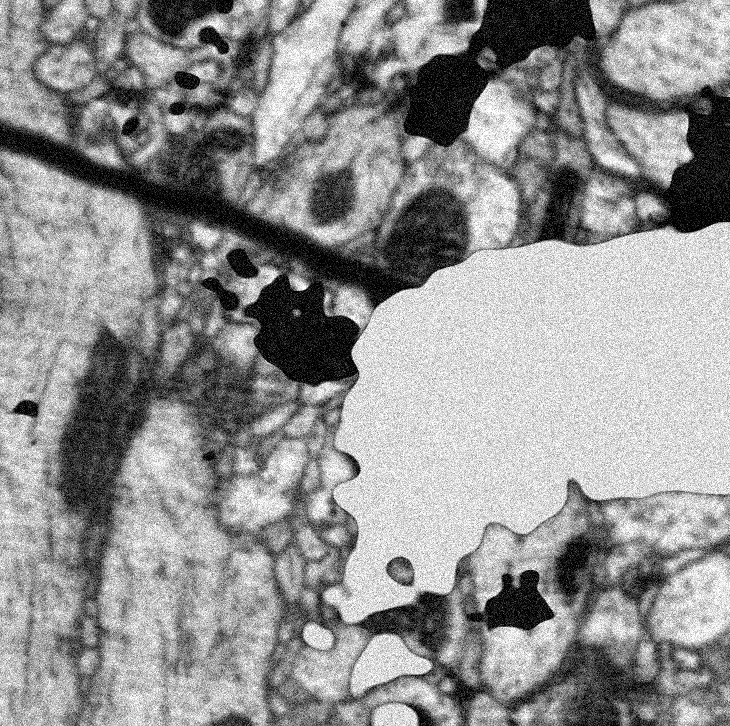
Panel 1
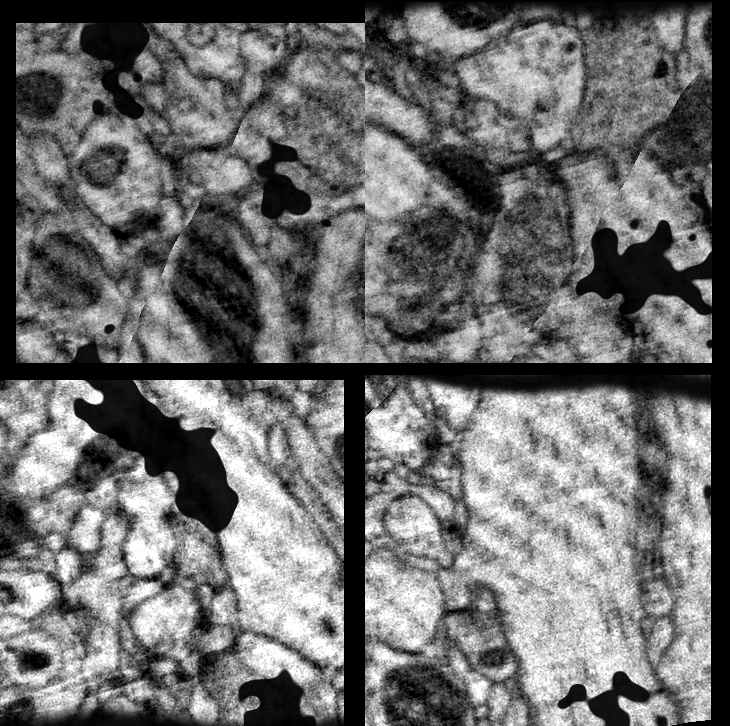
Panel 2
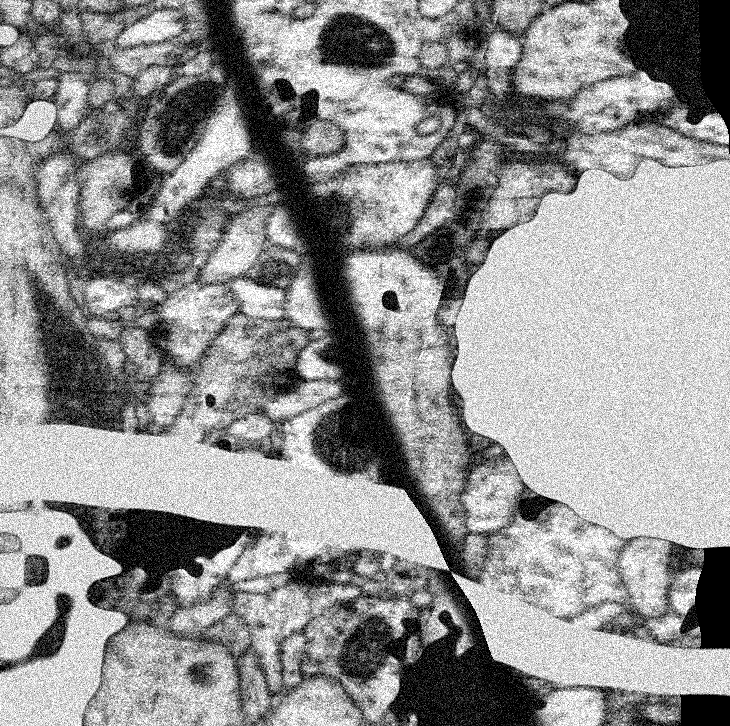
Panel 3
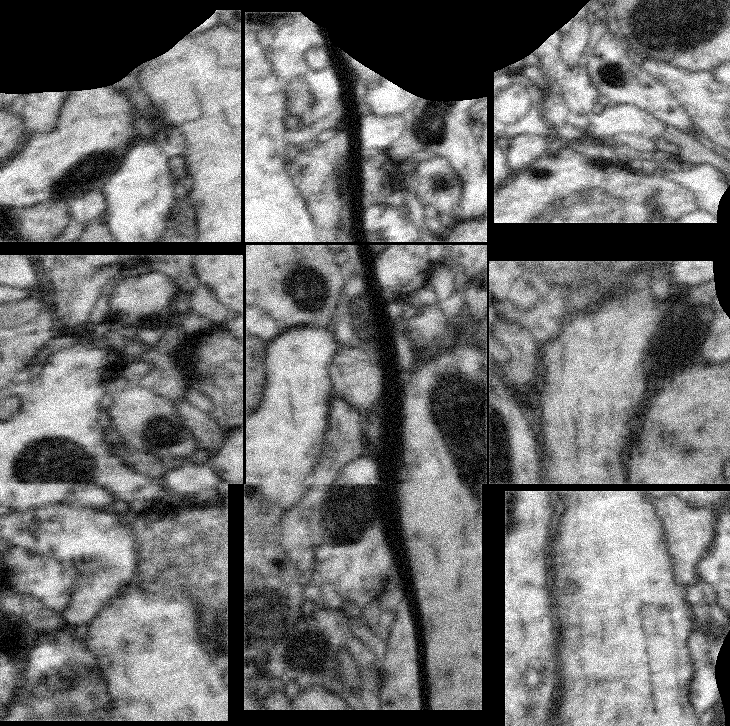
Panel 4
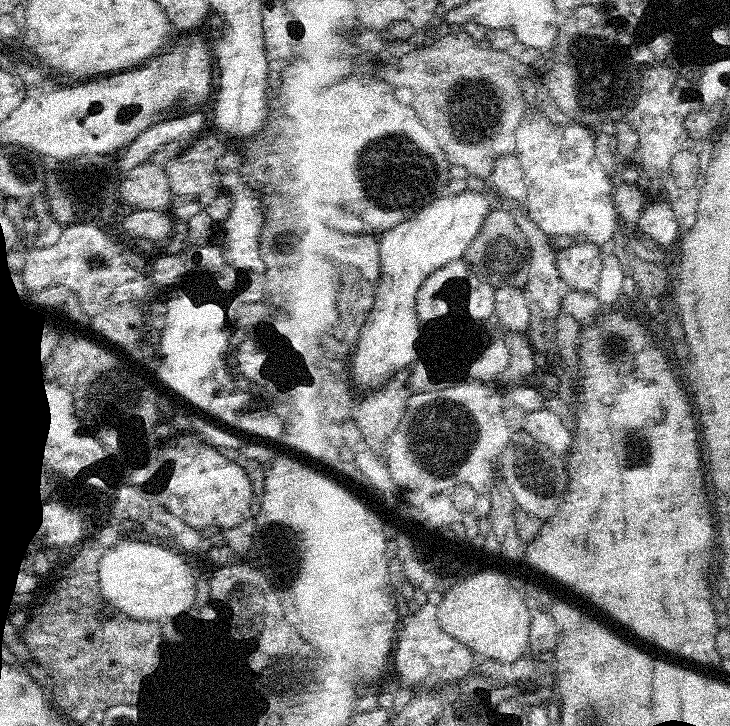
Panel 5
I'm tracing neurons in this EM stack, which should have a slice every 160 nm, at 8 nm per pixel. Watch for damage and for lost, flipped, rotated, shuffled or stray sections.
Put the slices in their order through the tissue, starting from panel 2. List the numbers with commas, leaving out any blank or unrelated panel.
2, 4, 5, 1, 3

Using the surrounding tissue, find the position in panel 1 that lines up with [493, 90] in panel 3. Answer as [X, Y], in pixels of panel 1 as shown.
[575, 68]

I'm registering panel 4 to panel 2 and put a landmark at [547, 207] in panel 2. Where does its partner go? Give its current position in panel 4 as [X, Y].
[92, 669]

